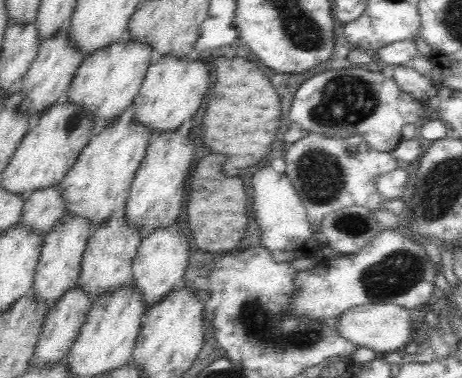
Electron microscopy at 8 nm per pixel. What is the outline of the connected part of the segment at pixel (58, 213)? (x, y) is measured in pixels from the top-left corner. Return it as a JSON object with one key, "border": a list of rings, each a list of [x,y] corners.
{"border":[[[56,185],[36,191],[23,201],[19,225],[27,231],[41,237],[43,242],[46,235],[56,227],[56,223],[64,217],[64,204],[60,190]]]}

